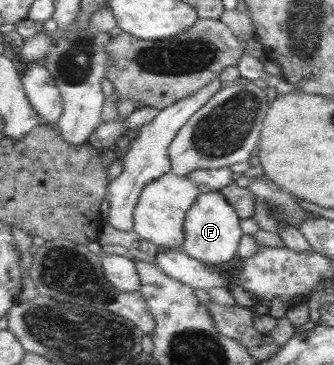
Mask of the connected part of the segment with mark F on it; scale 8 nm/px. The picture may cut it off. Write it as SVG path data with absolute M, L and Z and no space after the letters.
M220 190L200 193L196 204L187 212L183 251L211 266L224 266L238 259L238 246L242 240L240 215Z

